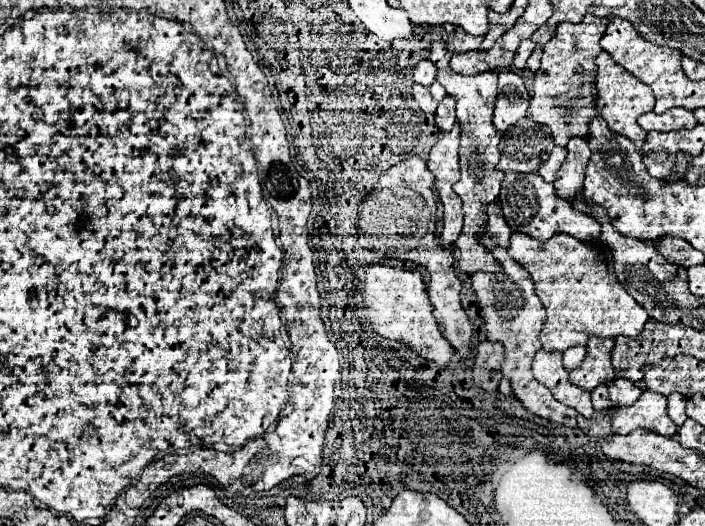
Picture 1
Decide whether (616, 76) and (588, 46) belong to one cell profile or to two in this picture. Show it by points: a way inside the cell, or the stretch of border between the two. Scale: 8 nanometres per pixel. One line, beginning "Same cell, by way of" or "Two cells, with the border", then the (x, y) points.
Two cells, with the border (598, 113), (595, 104), (595, 100), (597, 99), (597, 89), (595, 86), (597, 65), (595, 60), (596, 57), (598, 57), (598, 55), (603, 50)

